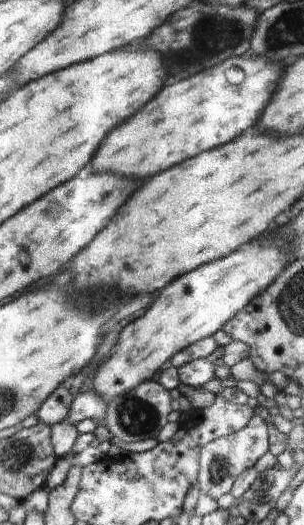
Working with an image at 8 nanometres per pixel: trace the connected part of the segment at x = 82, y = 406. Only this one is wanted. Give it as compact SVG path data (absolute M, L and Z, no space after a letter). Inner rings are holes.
M87 391L86 394L74 396L66 421L76 426L79 421L91 419L97 426L97 432L102 434L106 414L107 403L105 403L105 399L101 399L101 395L95 391Z

